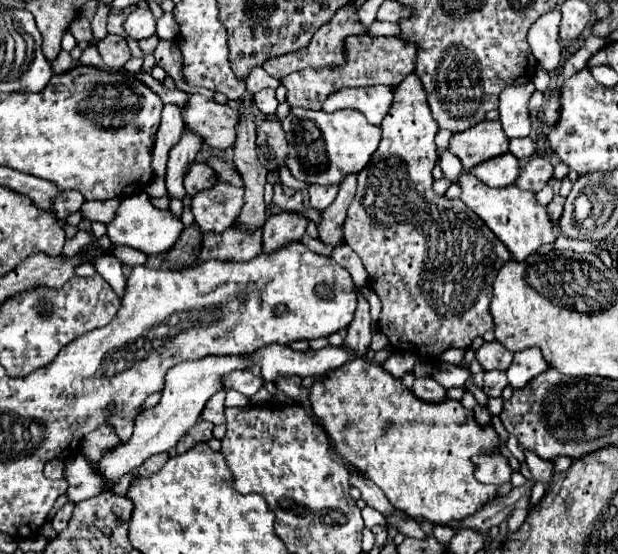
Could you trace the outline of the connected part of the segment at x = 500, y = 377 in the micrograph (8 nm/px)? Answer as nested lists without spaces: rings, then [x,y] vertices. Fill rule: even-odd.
[[[492,370],[492,372],[486,372],[486,374],[484,374],[484,386],[482,386],[482,390],[484,390],[488,396],[500,396],[502,390],[506,388],[506,384],[508,384],[506,372]]]

